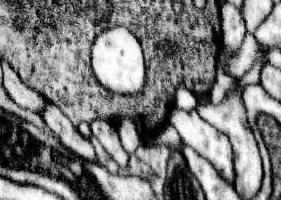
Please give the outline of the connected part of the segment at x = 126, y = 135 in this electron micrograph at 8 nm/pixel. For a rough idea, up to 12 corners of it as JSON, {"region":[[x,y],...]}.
{"region":[[120,119],[116,129],[122,147],[134,153],[143,143],[134,121]]}

